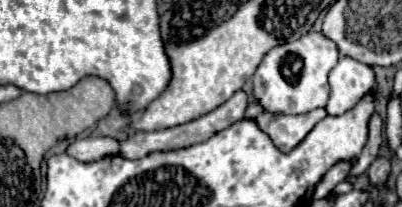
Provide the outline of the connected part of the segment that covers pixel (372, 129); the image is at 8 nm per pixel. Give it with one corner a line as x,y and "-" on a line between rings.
373,113
371,121
369,121
369,139
367,145
363,147
361,155
357,157
357,163
351,169
351,177
359,177
363,173
369,171
371,163
381,155
381,145
383,145
383,119
379,117
379,113

